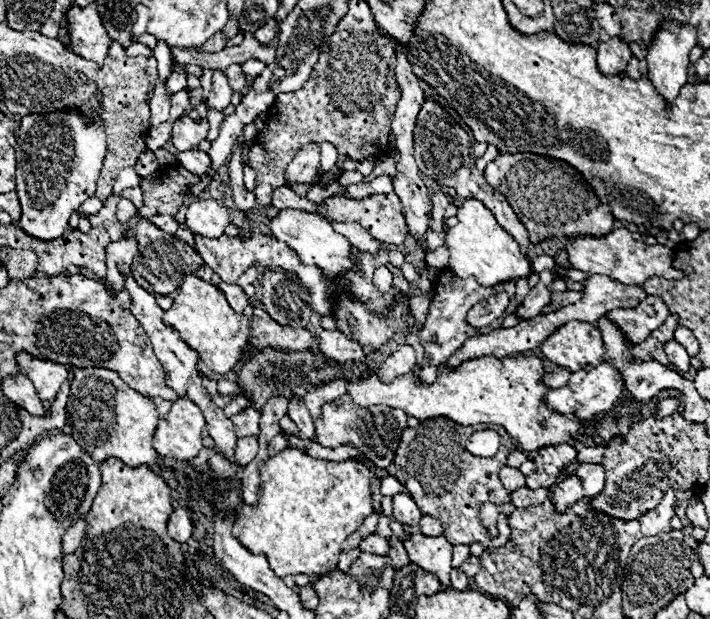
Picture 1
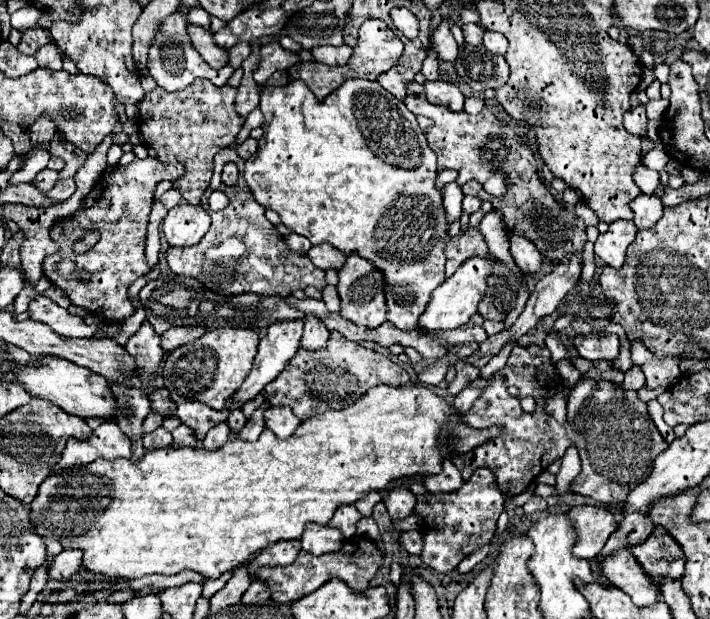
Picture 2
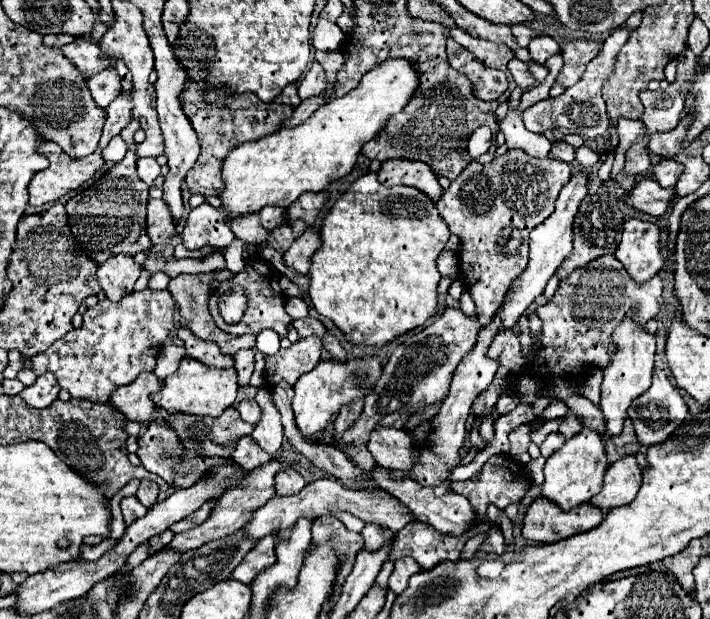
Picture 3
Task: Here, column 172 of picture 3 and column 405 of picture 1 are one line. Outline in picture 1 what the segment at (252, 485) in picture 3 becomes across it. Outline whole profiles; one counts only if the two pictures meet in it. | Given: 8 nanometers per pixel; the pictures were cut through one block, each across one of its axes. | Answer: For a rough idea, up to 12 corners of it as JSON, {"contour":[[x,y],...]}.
{"contour":[[414,534],[408,558],[450,586],[452,544]]}

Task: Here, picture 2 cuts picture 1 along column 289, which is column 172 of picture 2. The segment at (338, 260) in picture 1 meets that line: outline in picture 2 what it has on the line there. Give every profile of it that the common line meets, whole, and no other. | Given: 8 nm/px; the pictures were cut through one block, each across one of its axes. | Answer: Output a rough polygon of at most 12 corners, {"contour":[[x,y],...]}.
{"contour":[[180,204],[162,232],[170,246],[194,246],[210,230],[204,208]]}

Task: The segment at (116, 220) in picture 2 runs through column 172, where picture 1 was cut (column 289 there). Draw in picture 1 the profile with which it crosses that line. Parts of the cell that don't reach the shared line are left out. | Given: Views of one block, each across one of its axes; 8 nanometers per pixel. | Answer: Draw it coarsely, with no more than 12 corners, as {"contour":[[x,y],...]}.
{"contour":[[306,144],[286,166],[290,182],[314,184],[320,146]]}

